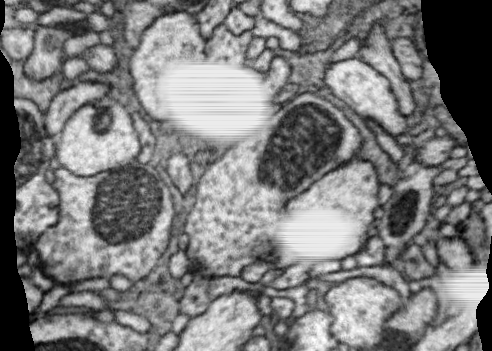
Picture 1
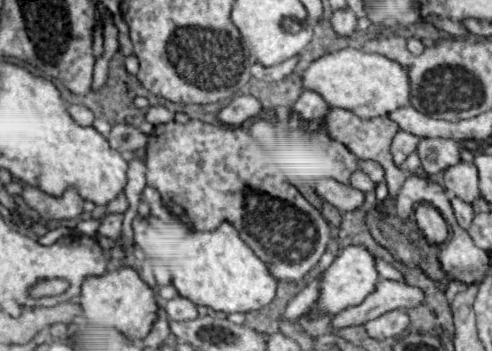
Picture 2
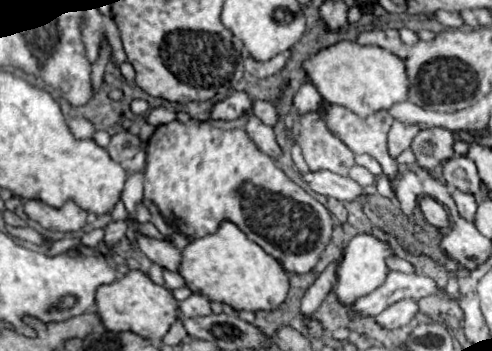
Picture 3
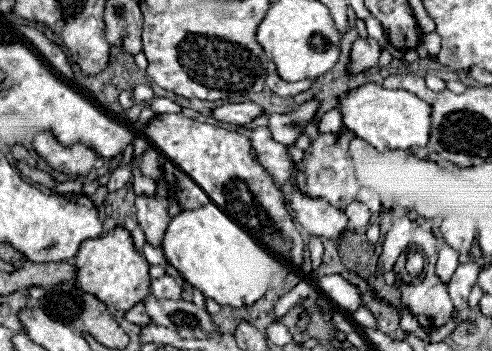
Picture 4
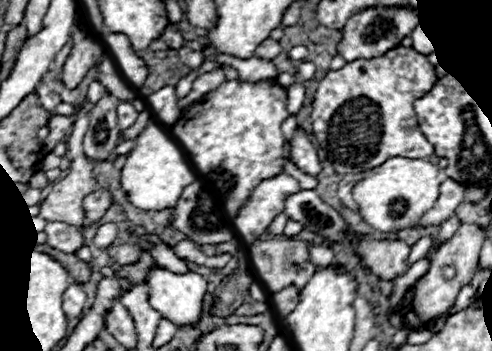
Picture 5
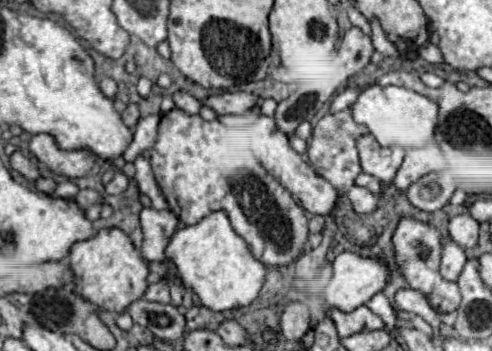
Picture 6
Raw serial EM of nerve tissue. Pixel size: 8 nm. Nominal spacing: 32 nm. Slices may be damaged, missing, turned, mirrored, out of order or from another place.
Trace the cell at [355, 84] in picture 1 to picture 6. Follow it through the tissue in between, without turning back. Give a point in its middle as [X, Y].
[356, 280]

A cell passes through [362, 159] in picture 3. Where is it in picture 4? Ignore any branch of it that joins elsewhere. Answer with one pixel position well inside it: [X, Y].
[369, 196]

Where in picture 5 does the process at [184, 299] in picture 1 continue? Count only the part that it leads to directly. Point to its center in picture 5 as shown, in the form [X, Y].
[267, 49]

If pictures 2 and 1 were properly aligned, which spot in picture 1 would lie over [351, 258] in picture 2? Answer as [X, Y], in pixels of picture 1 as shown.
[334, 78]

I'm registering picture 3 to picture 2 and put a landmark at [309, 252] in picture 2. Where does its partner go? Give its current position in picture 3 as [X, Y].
[316, 246]

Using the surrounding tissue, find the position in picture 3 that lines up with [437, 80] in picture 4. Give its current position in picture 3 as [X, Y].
[410, 32]

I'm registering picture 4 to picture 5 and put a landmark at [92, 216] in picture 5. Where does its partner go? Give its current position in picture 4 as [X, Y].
[256, 340]

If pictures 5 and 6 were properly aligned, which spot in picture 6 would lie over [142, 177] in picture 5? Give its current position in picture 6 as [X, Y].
[222, 291]

